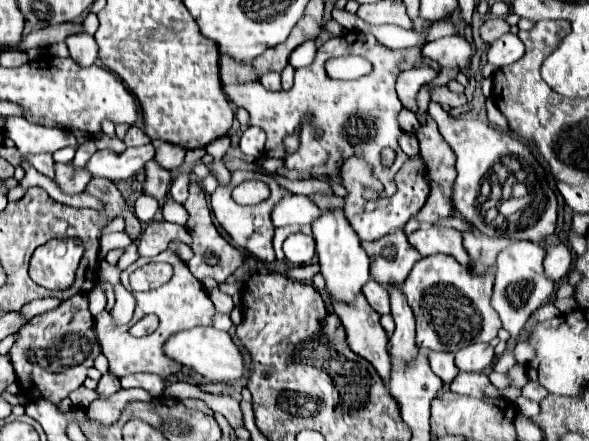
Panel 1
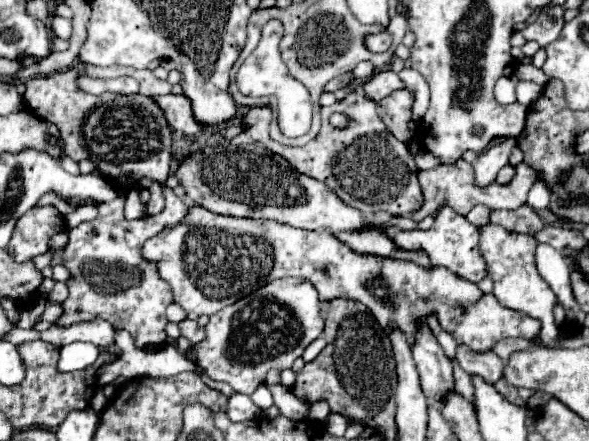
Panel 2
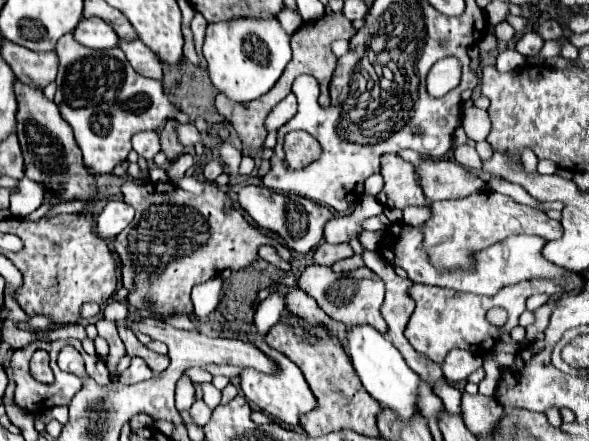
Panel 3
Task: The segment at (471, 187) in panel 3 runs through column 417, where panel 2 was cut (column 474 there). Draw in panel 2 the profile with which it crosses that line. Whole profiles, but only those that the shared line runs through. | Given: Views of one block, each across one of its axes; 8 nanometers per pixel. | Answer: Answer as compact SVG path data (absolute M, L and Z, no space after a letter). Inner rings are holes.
M520 136L506 138L502 144L496 144L490 150L480 154L480 158L472 164L474 166L474 178L476 178L478 186L488 186L490 182L496 180L498 170L508 164L508 158L510 158L512 150L518 146L518 142L520 142Z

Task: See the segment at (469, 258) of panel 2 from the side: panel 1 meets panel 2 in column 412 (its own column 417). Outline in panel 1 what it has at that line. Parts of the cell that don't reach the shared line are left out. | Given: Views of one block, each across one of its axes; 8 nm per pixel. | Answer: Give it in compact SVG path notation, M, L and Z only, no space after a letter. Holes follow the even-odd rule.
M426 226L408 236L408 242L426 258L432 254L448 254L454 256L460 264L470 266L472 260L462 244L462 232L454 228Z

